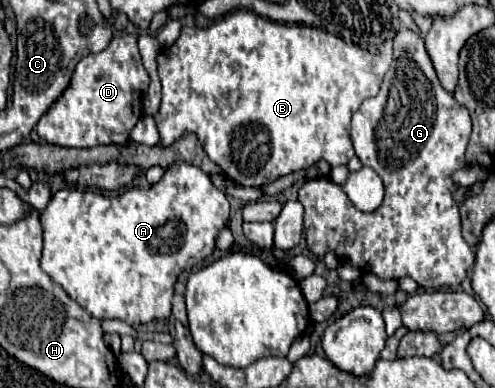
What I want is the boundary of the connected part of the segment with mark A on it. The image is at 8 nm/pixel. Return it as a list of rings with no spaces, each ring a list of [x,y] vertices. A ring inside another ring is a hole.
[[[174,162],[160,182],[148,188],[126,188],[116,196],[62,188],[42,212],[44,248],[40,266],[52,282],[62,286],[92,316],[123,320],[131,326],[146,324],[170,316],[176,278],[214,252],[216,236],[226,226],[228,216],[230,204],[226,194],[212,184],[206,172],[186,162]]]

